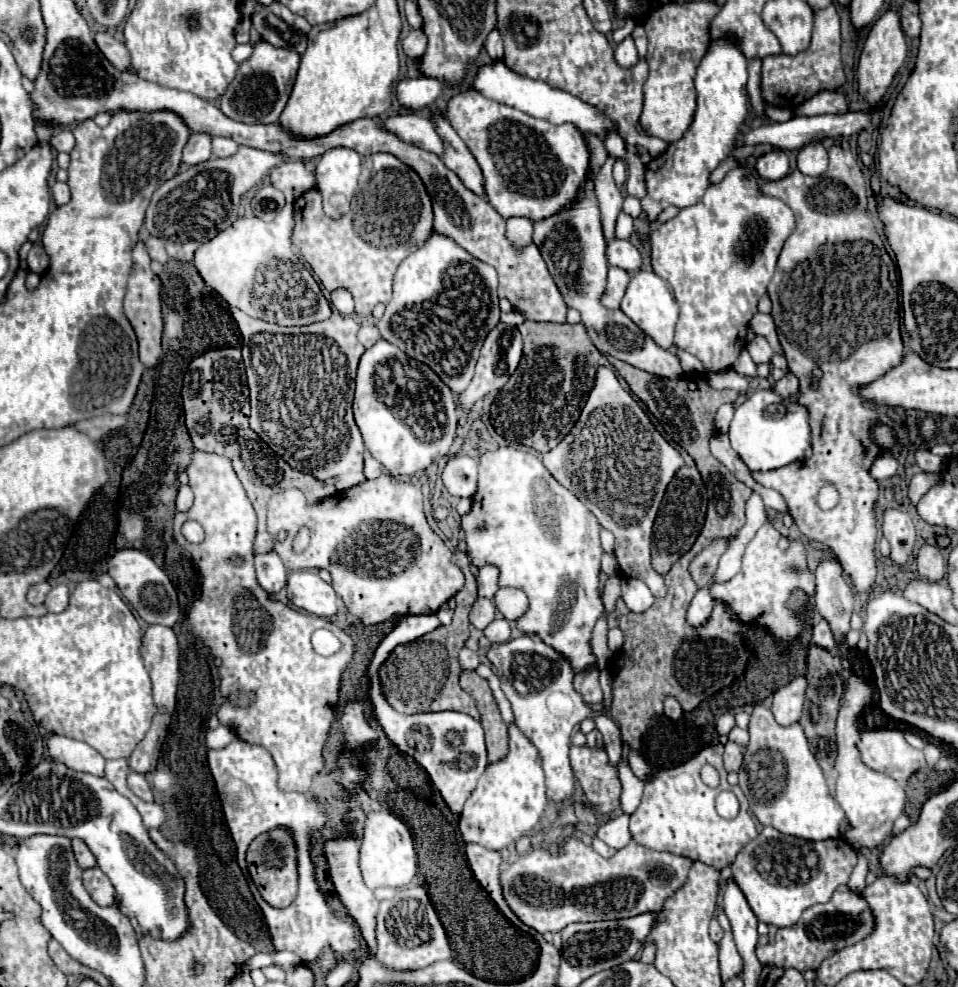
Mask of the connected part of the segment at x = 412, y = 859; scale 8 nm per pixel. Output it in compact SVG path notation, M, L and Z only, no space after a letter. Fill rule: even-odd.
M390 810L368 812L366 822L364 822L362 844L360 844L360 870L362 870L362 878L366 886L368 888L408 886L418 872L416 866L418 866L418 860L416 860L416 850L414 850L410 828Z

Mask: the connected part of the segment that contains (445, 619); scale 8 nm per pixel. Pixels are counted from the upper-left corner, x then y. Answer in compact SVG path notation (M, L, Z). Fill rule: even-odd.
M454 598L448 600L448 602L436 612L436 616L438 617L438 620L440 620L441 625L449 625L450 614L454 612L454 606L456 606L454 602L456 602Z

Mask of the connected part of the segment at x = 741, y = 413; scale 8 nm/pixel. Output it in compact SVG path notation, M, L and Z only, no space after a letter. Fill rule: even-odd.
M756 390L754 394L748 396L748 400L742 406L736 408L734 418L730 422L728 438L730 438L732 448L740 454L740 458L750 470L762 470L762 472L776 470L804 458L806 450L810 448L810 422L808 420L810 420L808 410L802 404L792 402L788 408L788 398L778 396L774 390Z

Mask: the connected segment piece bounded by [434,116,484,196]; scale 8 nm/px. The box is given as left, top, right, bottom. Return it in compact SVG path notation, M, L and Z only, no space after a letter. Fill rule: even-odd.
M434 118L436 130L444 140L444 164L464 182L464 186L478 196L484 196L484 176L472 152L466 148L464 140L454 132L454 128L442 118Z

